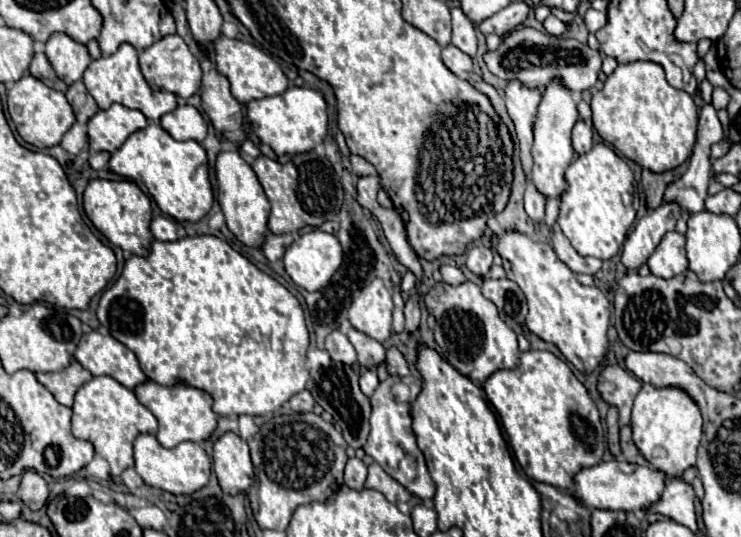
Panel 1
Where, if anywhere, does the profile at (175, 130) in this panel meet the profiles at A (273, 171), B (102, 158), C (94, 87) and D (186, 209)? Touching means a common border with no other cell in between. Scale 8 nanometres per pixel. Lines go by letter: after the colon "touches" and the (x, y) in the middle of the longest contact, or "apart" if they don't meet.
A: apart
B: apart
C: touches (168, 111)
D: touches (177, 139)

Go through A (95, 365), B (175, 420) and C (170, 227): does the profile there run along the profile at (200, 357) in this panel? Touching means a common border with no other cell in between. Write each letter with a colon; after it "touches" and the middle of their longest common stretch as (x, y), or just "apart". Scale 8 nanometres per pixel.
A: touches (131, 351)
B: touches (191, 387)
C: touches (169, 240)

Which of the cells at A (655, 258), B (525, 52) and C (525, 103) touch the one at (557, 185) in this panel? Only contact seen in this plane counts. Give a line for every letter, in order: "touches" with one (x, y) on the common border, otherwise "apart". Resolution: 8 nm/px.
A: apart
B: touches (561, 85)
C: touches (532, 134)

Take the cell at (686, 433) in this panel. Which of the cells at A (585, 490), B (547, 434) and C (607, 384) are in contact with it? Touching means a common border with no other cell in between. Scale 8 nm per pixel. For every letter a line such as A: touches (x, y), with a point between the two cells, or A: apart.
A: touches (658, 469)
B: apart
C: touches (633, 402)

